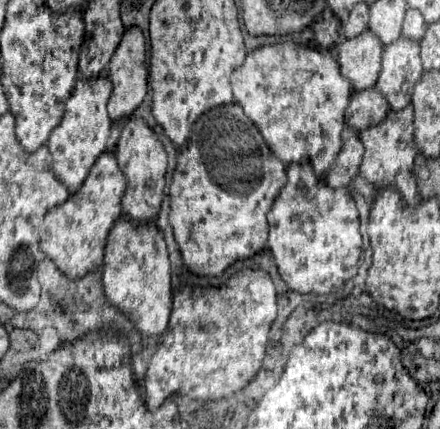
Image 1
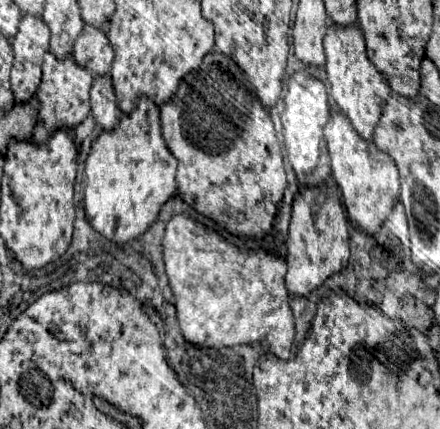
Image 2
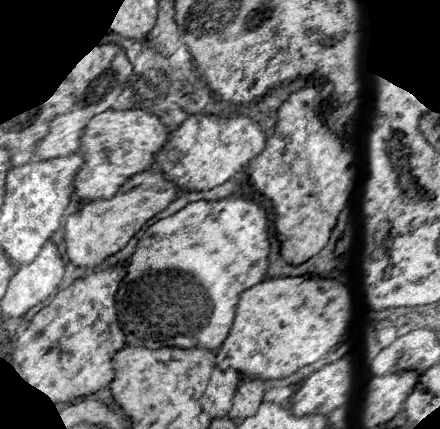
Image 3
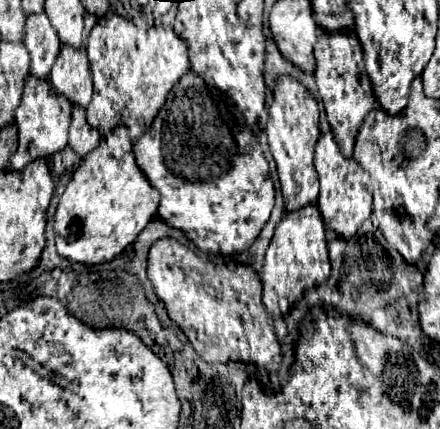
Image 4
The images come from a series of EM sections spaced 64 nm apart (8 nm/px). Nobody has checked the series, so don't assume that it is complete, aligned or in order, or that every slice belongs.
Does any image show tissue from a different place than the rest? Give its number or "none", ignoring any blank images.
none

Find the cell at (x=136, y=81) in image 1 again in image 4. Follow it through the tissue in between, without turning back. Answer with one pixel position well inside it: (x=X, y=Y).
(x=293, y=27)

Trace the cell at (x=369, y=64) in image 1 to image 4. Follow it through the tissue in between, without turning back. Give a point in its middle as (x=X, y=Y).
(x=64, y=9)

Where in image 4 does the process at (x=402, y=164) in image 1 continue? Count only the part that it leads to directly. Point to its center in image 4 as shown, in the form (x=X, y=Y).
(x=44, y=121)

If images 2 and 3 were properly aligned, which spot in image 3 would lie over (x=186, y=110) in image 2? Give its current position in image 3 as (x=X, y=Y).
(x=194, y=325)

